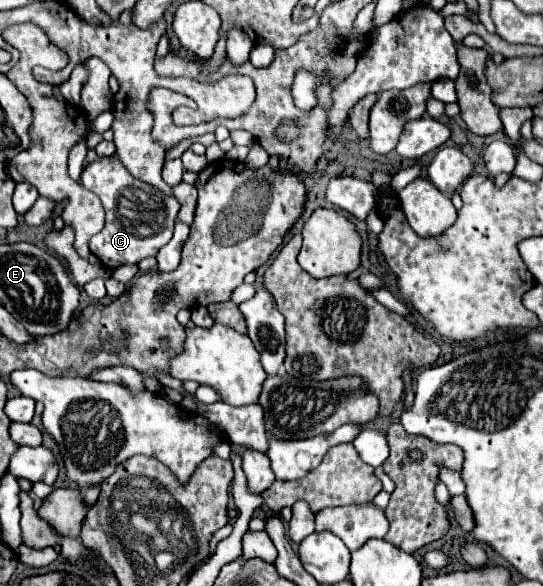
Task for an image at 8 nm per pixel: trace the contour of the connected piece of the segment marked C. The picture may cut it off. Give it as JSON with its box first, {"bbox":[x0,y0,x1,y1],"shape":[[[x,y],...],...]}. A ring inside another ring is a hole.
{"bbox":[82,158,180,268],"shape":[[[102,158],[90,162],[82,170],[82,186],[94,192],[106,210],[104,228],[92,236],[90,250],[106,268],[118,268],[122,264],[138,264],[146,256],[156,256],[158,250],[172,238],[180,202],[174,196],[136,180],[120,160]]]}

